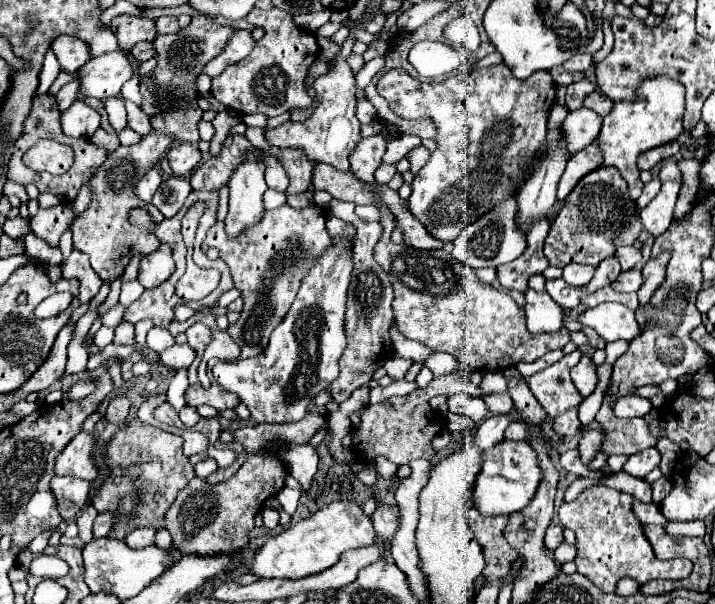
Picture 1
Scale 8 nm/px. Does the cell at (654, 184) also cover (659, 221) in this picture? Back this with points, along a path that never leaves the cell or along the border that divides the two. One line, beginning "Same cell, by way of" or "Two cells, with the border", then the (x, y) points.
Two cells, with the border (638, 210), (642, 210), (642, 208), (645, 208), (658, 195), (658, 192), (660, 191), (660, 188), (662, 187), (663, 183)

